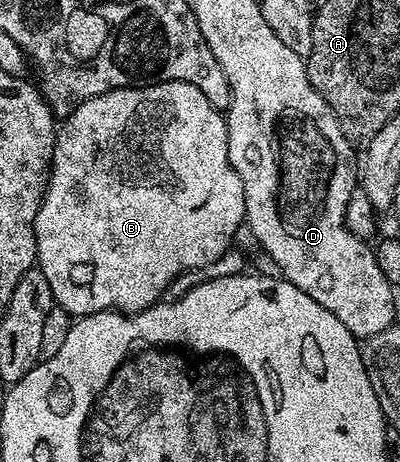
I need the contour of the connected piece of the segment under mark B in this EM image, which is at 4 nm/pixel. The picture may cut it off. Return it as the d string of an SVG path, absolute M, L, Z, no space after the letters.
M160 81L158 85L114 89L82 101L58 126L51 156L51 177L35 220L37 268L43 272L45 279L49 279L52 302L70 313L72 318L112 311L134 315L156 304L166 294L163 292L170 287L174 277L182 278L192 271L206 270L206 265L221 260L227 248L232 248L237 229L244 224L246 216L245 191L237 171L229 163L227 118L217 107L213 107L213 103L209 103L209 99L205 99L205 95L201 95L201 91L197 91L197 87L184 81Z

